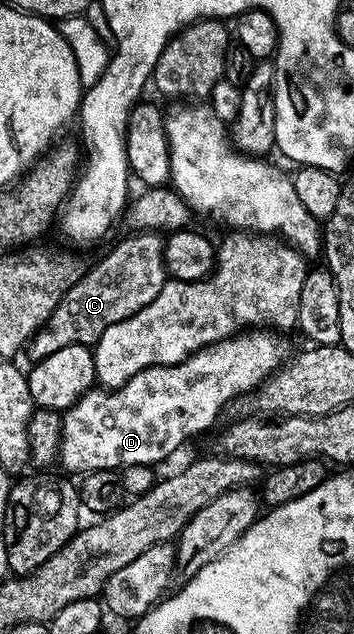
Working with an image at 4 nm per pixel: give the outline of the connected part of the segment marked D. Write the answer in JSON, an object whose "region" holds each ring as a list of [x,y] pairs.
{"region":[[[248,329],[243,333],[231,335],[228,339],[223,339],[217,343],[211,343],[208,347],[204,347],[201,351],[195,351],[193,355],[187,355],[181,363],[170,363],[158,367],[147,367],[142,369],[142,373],[138,373],[134,377],[130,377],[130,381],[126,381],[126,385],[117,387],[112,390],[93,389],[87,391],[83,397],[74,406],[69,407],[63,412],[64,428],[62,429],[62,441],[60,442],[60,458],[59,462],[64,463],[63,470],[80,471],[79,473],[87,473],[90,471],[114,471],[130,465],[153,466],[159,465],[163,459],[168,459],[191,435],[196,435],[199,431],[204,431],[207,427],[212,427],[216,423],[216,418],[220,415],[220,410],[231,401],[235,395],[241,397],[247,396],[249,393],[256,390],[272,372],[278,370],[279,367],[289,358],[290,350],[288,351],[288,343],[280,335],[271,335],[271,330],[268,329]]]}

